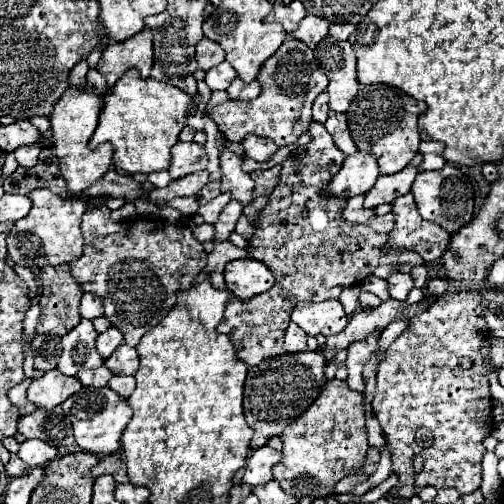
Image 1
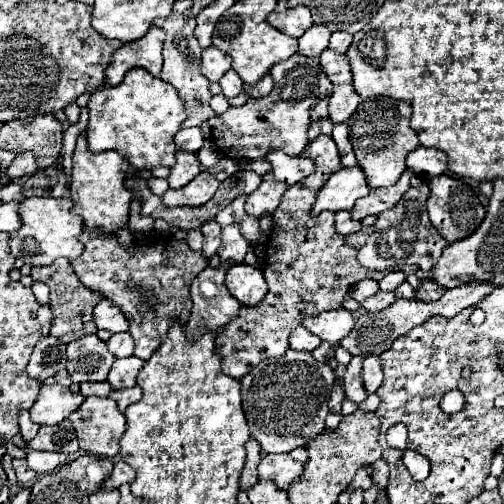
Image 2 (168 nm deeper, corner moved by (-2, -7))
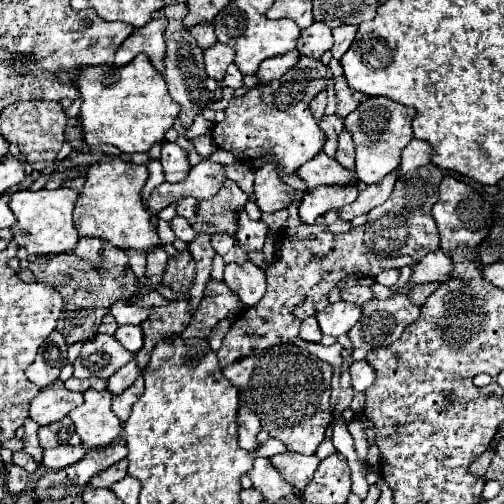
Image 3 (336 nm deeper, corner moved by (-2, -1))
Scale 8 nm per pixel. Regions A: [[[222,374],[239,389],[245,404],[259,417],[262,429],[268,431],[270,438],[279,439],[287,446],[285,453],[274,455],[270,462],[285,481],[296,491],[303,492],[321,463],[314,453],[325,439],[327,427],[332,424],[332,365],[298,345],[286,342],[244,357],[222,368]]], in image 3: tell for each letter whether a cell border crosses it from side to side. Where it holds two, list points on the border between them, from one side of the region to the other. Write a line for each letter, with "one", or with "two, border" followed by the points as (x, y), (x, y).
A: two, border (287, 451), (293, 450), (301, 454), (313, 455)

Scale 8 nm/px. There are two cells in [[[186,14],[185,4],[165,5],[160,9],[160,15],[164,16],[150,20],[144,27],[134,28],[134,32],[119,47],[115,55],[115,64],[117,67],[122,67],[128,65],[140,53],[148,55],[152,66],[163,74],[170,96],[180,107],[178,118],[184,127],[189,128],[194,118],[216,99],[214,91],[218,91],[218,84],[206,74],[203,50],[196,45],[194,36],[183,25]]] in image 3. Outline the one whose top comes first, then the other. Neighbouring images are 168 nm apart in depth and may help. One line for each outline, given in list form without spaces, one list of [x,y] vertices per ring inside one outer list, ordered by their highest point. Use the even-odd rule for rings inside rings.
[[[167,4],[163,9],[160,9],[160,15],[164,15],[163,17],[166,17],[168,21],[165,31],[167,51],[163,77],[166,80],[170,96],[180,107],[178,118],[184,127],[189,128],[193,124],[194,118],[202,113],[204,108],[212,103],[213,99],[216,99],[217,96],[214,95],[214,91],[218,91],[218,84],[206,74],[203,50],[196,45],[194,36],[183,25],[186,14],[187,6],[185,4]]]
[[[166,17],[150,20],[144,27],[134,28],[115,55],[117,67],[128,65],[140,53],[148,55],[152,66],[161,74],[165,72],[167,45],[165,31],[168,21]]]

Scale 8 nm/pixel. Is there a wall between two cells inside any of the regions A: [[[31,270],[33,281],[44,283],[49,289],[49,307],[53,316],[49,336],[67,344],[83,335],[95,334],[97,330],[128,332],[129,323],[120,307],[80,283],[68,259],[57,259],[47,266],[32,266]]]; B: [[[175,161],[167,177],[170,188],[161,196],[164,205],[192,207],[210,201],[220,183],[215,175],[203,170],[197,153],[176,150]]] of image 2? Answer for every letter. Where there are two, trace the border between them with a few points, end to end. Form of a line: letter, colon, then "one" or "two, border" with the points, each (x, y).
A: two, border (102, 299), (92, 309), (92, 320), (97, 329)
B: two, border (203, 170), (180, 188), (170, 188)

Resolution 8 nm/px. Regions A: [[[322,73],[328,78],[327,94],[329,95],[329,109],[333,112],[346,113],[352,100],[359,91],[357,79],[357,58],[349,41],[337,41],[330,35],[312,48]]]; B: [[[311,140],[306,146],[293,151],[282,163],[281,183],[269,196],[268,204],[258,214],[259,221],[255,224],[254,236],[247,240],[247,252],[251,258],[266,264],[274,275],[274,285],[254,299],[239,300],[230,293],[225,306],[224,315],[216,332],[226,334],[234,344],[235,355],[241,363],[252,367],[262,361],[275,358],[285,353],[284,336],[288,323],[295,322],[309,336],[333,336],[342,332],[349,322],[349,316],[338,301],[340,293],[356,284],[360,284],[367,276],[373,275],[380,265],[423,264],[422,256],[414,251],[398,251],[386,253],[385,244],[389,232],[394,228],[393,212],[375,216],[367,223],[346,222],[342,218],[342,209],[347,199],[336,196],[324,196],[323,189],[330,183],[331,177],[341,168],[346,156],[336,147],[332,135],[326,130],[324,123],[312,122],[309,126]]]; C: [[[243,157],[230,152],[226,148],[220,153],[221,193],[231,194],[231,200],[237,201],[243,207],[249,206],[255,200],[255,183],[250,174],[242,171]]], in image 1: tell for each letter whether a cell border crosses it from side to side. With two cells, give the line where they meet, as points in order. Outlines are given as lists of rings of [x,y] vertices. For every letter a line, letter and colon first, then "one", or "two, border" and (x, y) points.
A: one
B: two, border (337, 299), (329, 298), (317, 302), (301, 300), (291, 310), (291, 320)
C: one

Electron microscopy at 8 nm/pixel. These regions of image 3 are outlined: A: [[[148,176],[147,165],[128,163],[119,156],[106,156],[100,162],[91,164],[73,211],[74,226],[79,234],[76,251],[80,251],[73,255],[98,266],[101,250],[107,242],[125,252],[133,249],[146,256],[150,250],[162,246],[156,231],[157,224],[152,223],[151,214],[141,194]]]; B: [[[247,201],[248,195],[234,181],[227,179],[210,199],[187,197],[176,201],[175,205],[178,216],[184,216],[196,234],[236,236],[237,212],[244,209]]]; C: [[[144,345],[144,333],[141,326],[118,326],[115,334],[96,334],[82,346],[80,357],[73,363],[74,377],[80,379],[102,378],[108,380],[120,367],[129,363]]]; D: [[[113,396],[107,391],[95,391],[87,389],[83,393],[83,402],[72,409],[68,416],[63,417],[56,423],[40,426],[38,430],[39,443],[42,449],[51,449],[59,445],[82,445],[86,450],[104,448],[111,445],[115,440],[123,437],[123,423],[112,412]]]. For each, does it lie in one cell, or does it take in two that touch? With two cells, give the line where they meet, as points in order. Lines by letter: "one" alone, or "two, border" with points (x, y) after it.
A: two, border (79, 238), (81, 236), (95, 236), (106, 242)
B: one
C: two, border (114, 334), (113, 336), (134, 354)
D: two, border (68, 415), (75, 429), (81, 443)

